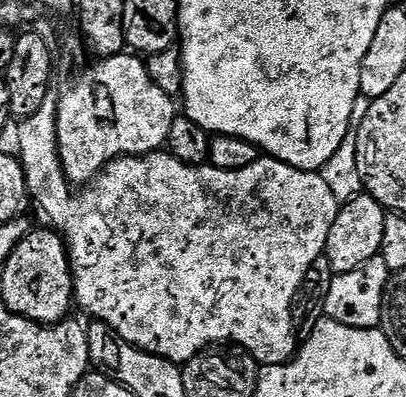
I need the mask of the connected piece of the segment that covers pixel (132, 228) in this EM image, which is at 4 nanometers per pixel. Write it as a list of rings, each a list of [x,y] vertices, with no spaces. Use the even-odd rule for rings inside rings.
[[[156,151],[153,153],[144,153],[142,155],[128,155],[125,157],[117,157],[114,161],[110,161],[108,165],[103,166],[103,170],[99,172],[93,182],[95,188],[95,201],[93,199],[94,212],[89,217],[89,228],[85,245],[91,248],[91,253],[95,256],[95,261],[82,259],[73,266],[74,272],[74,300],[77,302],[78,308],[81,307],[95,321],[104,321],[113,332],[116,338],[123,345],[134,345],[135,348],[143,350],[144,353],[152,353],[154,357],[162,357],[164,361],[172,363],[186,363],[200,356],[204,352],[206,345],[215,345],[218,341],[236,341],[243,349],[248,349],[257,360],[260,366],[269,365],[286,365],[297,352],[297,340],[295,341],[295,296],[299,293],[299,288],[303,285],[303,276],[310,271],[315,265],[315,260],[324,256],[327,240],[329,239],[329,231],[333,227],[333,223],[337,219],[341,208],[341,201],[335,198],[335,193],[331,190],[329,182],[323,178],[324,174],[319,171],[308,171],[306,169],[295,169],[292,165],[288,165],[286,161],[276,161],[274,157],[266,155],[260,156],[258,161],[253,162],[249,167],[238,169],[237,171],[225,171],[224,169],[216,169],[210,163],[201,165],[186,165],[181,159],[177,159],[169,151]]]

